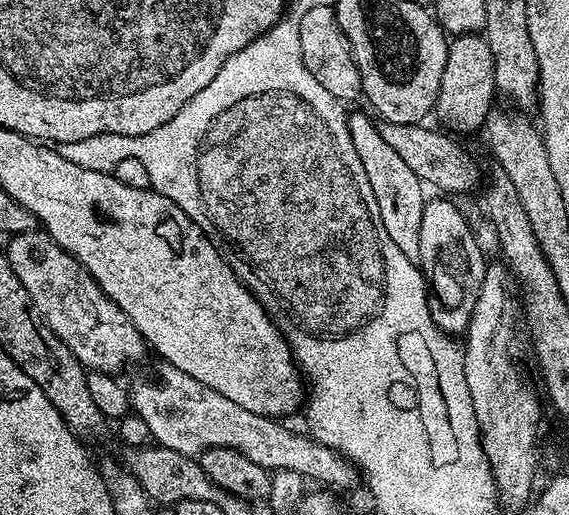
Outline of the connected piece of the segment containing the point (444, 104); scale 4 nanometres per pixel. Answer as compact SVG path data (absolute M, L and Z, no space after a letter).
M483 35L455 36L449 41L446 67L442 72L442 85L434 109L444 123L464 132L479 131L492 110L496 98L494 58Z

